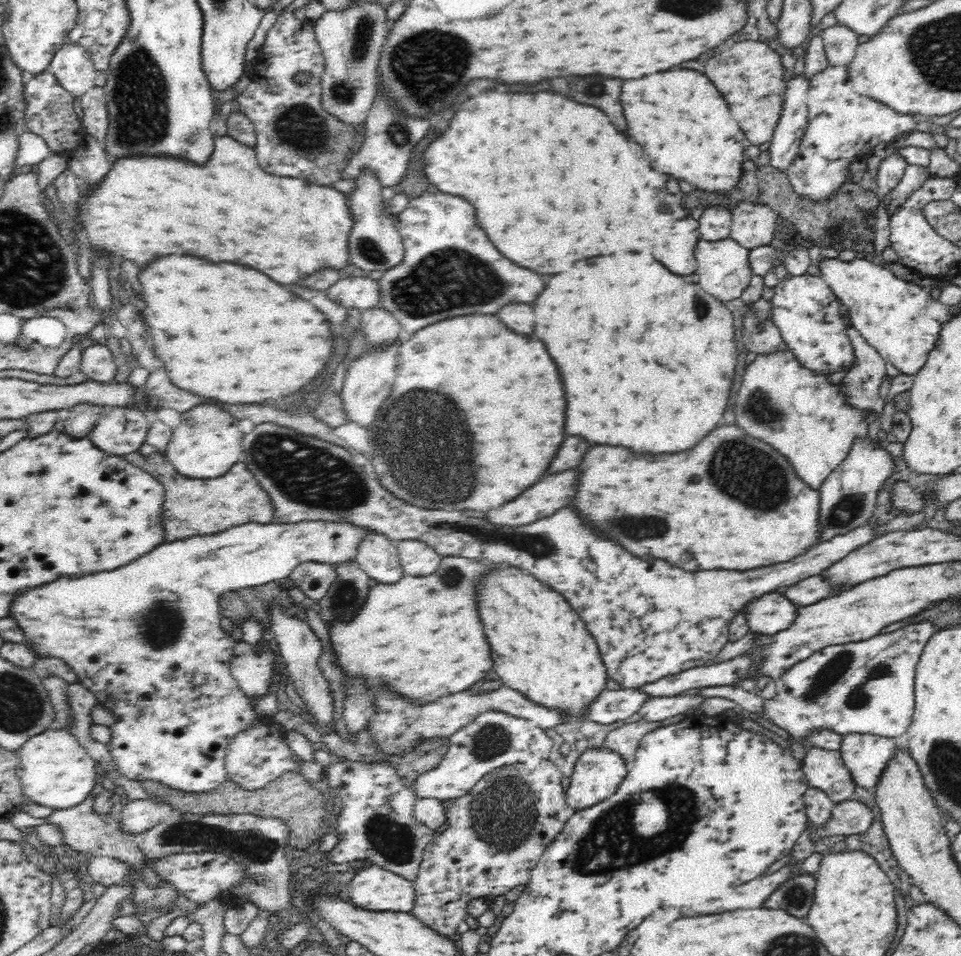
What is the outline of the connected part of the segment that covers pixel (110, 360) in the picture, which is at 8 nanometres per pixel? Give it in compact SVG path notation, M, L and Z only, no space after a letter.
M106 341L86 346L80 356L82 358L81 372L89 380L108 383L116 376L116 354Z

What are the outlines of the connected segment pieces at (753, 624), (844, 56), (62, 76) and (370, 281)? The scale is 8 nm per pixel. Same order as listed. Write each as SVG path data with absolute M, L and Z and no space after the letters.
M769 592L743 604L743 614L753 632L775 633L786 628L794 616L796 605L780 592Z
M837 22L835 26L826 28L821 36L830 64L851 64L862 45L860 35L844 23Z
M64 43L53 56L48 69L54 71L58 82L75 98L96 86L96 71L92 57L76 43Z
M350 276L340 278L328 290L330 300L346 308L366 310L378 306L380 302L379 284L370 276Z

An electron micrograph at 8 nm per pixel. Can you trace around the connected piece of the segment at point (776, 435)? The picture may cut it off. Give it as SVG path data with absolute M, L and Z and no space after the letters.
M785 342L773 351L758 353L754 362L747 364L736 394L733 413L736 414L736 424L749 436L772 444L794 463L804 482L812 487L820 487L826 477L846 458L854 440L858 436L867 436L872 412L868 408L850 403L850 396L852 393L848 391L844 380L834 382L832 373L811 370Z

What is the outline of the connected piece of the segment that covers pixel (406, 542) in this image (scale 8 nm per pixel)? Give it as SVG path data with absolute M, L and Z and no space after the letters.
M404 539L395 543L403 573L420 576L436 572L438 569L442 556L426 541Z

